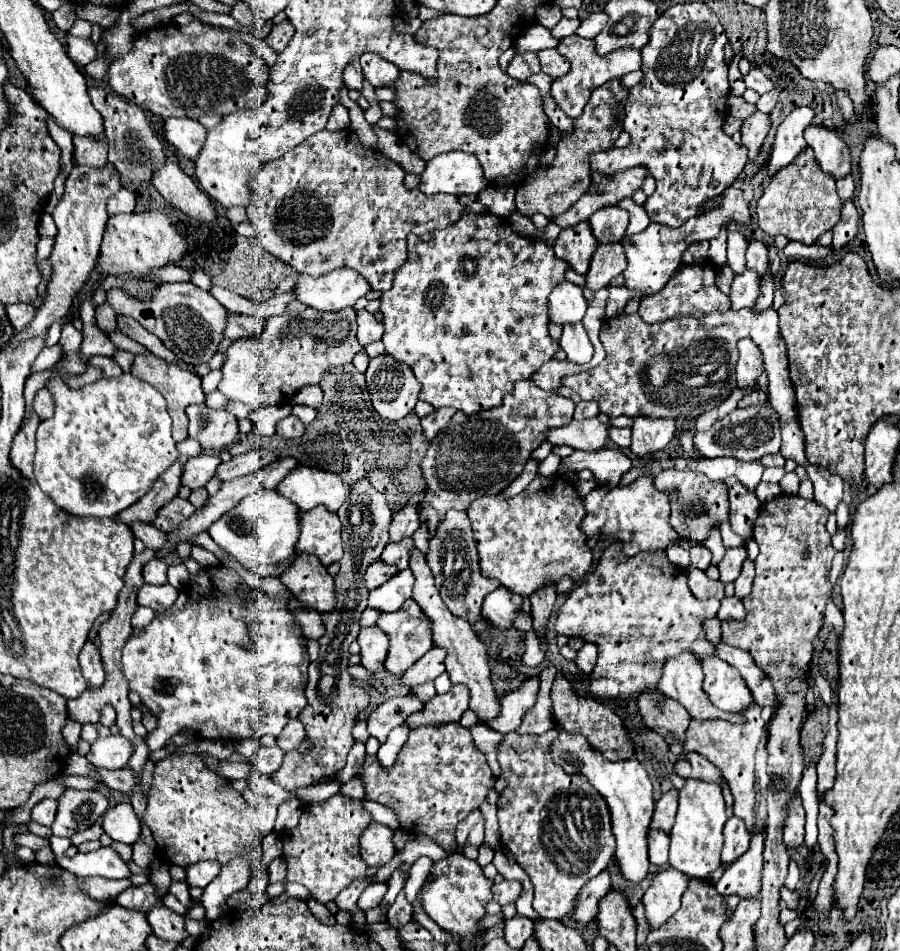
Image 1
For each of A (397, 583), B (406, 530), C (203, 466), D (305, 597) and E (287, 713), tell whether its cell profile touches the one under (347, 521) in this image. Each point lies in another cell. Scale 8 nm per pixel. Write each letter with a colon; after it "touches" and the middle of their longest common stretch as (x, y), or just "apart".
A: touches (367, 597)
B: touches (388, 528)
C: apart
D: touches (335, 598)
E: touches (305, 691)

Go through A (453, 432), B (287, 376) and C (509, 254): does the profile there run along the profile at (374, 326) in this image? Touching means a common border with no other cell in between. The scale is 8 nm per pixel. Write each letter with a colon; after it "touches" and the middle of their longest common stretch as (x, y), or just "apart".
A: apart
B: touches (357, 330)
C: touches (383, 330)

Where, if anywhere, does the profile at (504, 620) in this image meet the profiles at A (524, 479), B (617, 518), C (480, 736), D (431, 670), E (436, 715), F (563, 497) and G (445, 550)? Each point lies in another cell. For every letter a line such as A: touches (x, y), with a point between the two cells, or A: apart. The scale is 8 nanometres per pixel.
A: apart
B: apart
C: apart
D: apart
E: apart
F: touches (509, 589)
G: touches (484, 599)

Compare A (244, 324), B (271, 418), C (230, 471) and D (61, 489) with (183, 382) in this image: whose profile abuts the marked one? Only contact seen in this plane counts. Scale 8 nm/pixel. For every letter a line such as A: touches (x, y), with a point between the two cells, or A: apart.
A: apart
B: apart
C: apart
D: touches (163, 399)

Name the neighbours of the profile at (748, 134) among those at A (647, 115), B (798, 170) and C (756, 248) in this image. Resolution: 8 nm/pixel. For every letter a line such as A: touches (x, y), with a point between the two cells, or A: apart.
A: touches (746, 148)
B: apart
C: apart

